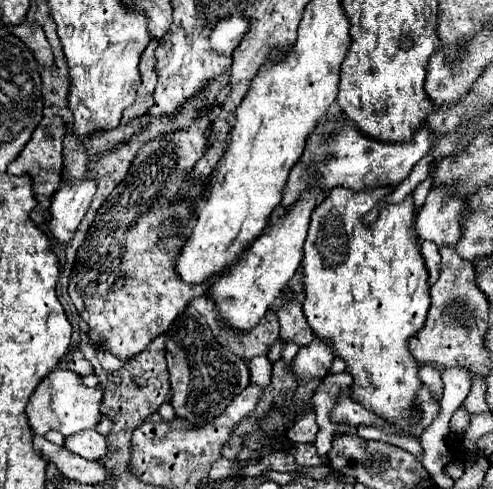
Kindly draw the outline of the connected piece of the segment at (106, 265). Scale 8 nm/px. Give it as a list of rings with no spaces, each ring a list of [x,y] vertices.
[[[203,108],[187,130],[175,130],[169,136],[149,140],[135,160],[123,182],[115,186],[105,204],[99,208],[85,242],[77,250],[77,260],[69,280],[69,296],[89,326],[91,340],[101,340],[123,362],[143,352],[149,340],[163,334],[169,324],[199,296],[199,284],[185,284],[175,272],[177,258],[187,242],[187,230],[197,220],[197,210],[207,202],[207,182],[191,180],[195,162],[207,150],[207,132],[211,130],[209,110]]]

